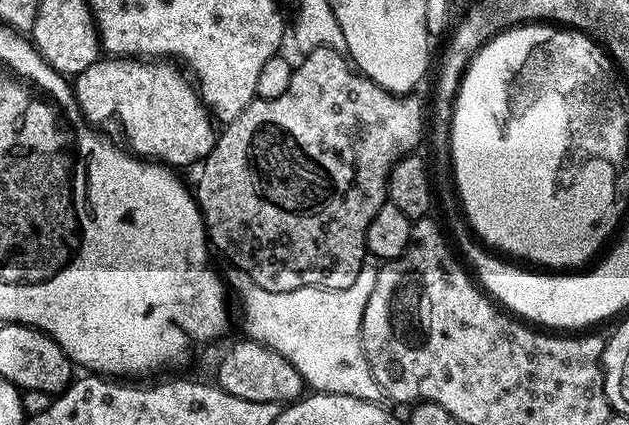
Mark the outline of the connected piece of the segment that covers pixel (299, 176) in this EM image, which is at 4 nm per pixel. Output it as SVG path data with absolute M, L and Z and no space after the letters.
M321 47L315 51L307 51L301 56L302 64L297 64L292 73L292 81L288 81L288 89L284 89L284 93L280 93L280 97L275 99L260 99L255 97L240 113L240 117L236 117L230 123L225 124L221 128L220 134L217 136L216 142L212 150L207 153L206 158L200 164L202 172L198 175L198 191L196 187L196 198L198 200L198 207L202 210L202 219L206 222L206 233L209 242L212 244L213 250L218 251L222 255L227 255L236 266L239 267L241 274L252 280L256 285L260 285L260 289L268 289L272 293L288 293L292 289L304 289L305 287L323 287L331 291L332 289L348 289L348 285L352 285L356 281L356 277L362 268L362 262L368 257L366 238L368 237L368 229L379 213L381 207L388 201L387 187L389 185L390 171L393 169L395 163L411 154L415 150L417 143L422 139L422 103L417 99L417 94L411 93L409 95L394 95L390 91L386 91L380 85L373 83L368 76L362 74L361 71L352 66L351 60L347 58L341 51L333 51L327 47Z

